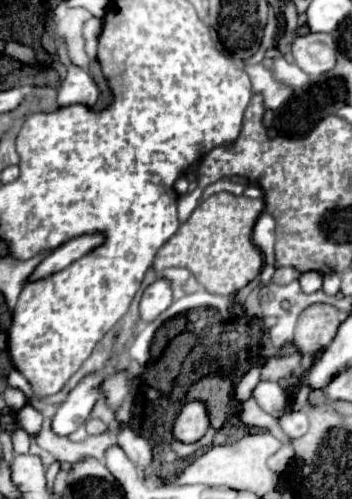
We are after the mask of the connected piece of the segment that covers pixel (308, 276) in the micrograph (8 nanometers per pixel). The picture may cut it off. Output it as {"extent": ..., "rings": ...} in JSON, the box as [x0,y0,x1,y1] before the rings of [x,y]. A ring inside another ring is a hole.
{"extent":[299,272,323,294],"rings":[[[303,272],[301,278],[299,278],[299,284],[301,284],[303,292],[309,294],[309,292],[317,292],[317,290],[321,290],[323,280],[321,280],[321,274],[317,274],[317,272]]]}

